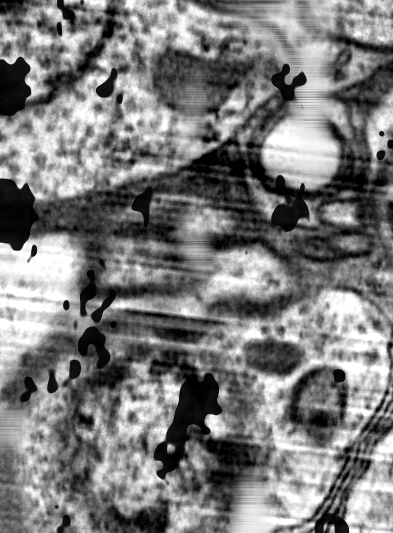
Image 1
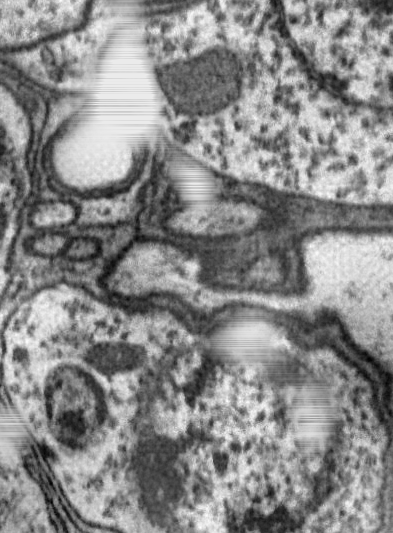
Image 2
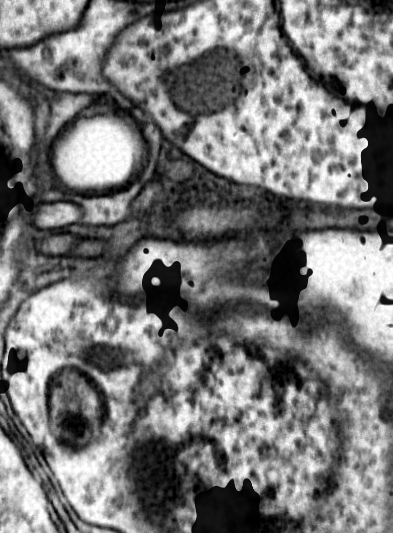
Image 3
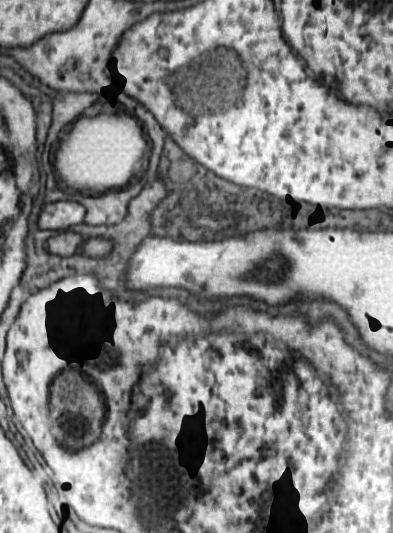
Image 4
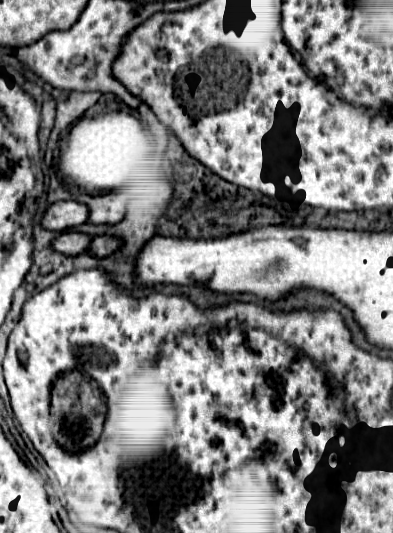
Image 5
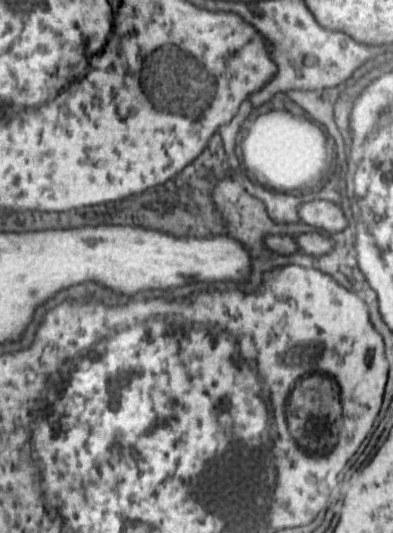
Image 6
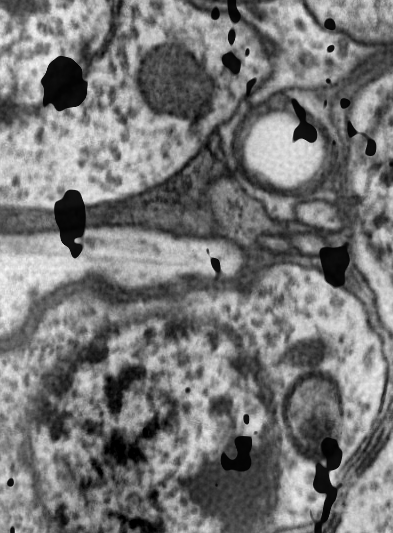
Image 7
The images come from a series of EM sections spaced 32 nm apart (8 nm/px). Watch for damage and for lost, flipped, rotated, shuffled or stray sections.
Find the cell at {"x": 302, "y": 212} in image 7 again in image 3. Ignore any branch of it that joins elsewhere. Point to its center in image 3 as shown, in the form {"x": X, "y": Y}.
{"x": 57, "y": 215}

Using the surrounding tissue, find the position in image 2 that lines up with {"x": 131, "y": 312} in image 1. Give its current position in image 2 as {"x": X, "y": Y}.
{"x": 261, "y": 312}

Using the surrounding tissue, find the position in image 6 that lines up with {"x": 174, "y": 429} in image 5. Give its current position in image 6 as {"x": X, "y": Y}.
{"x": 218, "y": 429}

